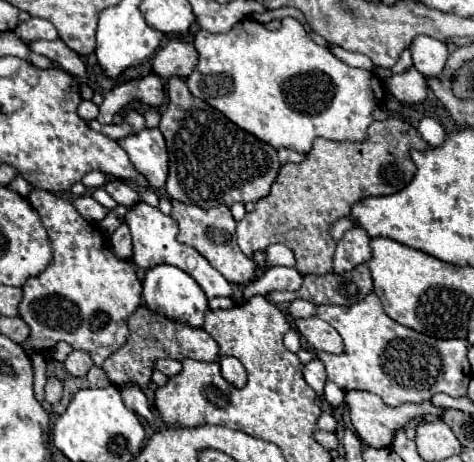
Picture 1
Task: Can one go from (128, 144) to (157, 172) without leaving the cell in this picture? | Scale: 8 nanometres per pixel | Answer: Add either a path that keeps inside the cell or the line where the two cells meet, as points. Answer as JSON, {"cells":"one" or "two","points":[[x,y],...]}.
{"cells":"one","points":[[138,156]]}

